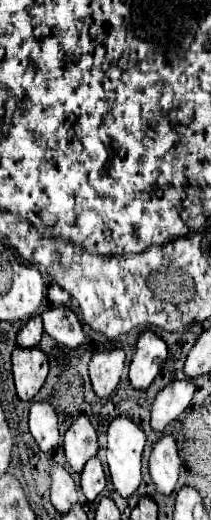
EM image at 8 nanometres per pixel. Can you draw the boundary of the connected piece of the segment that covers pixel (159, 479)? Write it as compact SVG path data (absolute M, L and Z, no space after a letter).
M165 434L153 446L153 452L149 456L149 472L151 472L151 478L153 478L153 482L161 494L169 496L175 490L179 470L181 470L181 460L177 454L175 436Z

